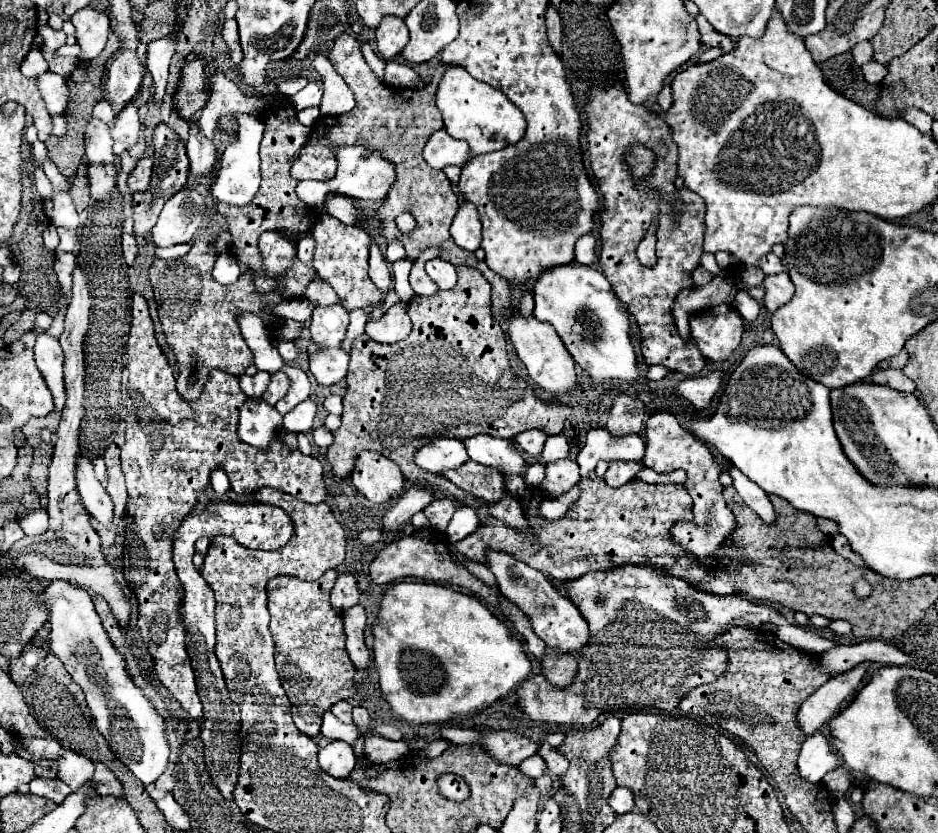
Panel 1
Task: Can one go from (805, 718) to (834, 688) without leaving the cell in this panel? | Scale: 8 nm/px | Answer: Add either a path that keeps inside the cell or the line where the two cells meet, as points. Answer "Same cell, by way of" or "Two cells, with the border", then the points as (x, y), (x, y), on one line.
Same cell, by way of (818, 702)

